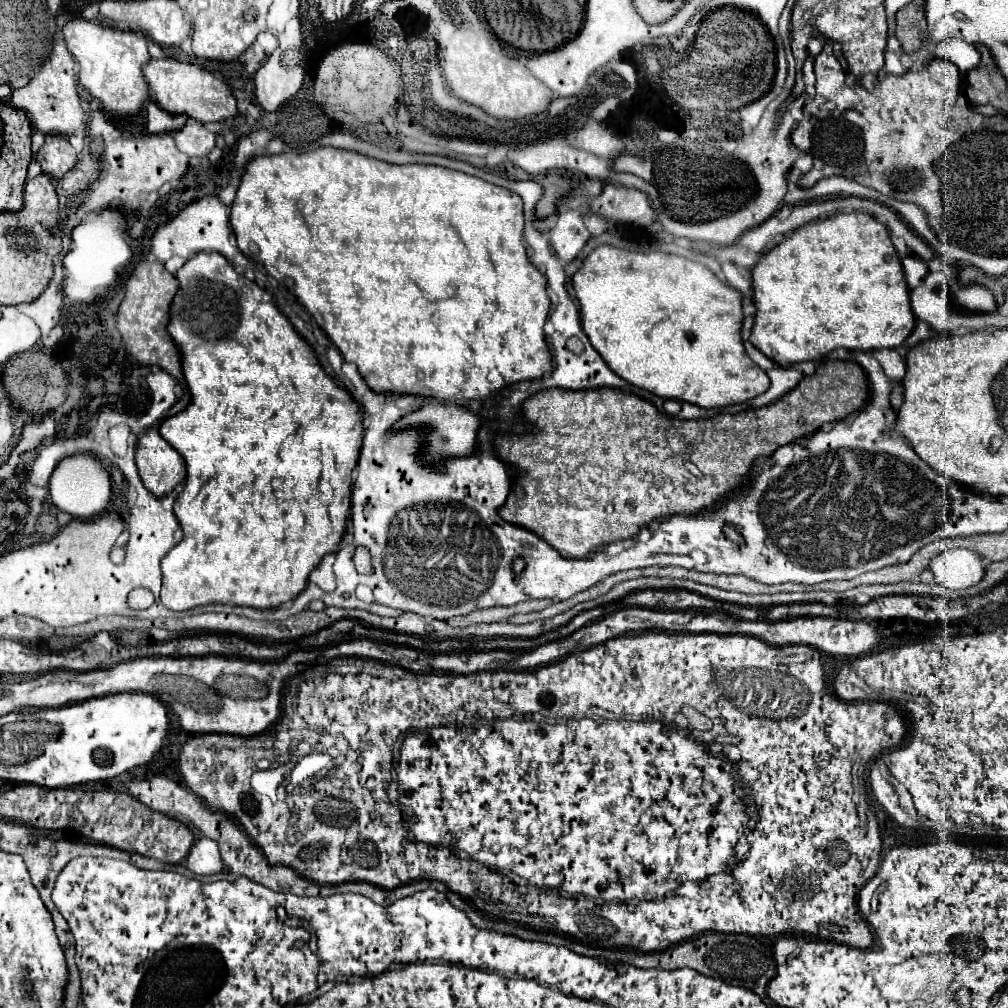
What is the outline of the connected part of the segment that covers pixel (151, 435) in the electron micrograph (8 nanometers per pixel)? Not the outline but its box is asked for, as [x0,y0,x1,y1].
[136,428,186,498]

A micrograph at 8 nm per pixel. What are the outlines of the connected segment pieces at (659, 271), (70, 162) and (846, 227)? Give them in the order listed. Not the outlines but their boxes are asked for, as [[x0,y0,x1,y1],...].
[[572,246,770,408],[36,136,76,178],[750,212,916,366]]

